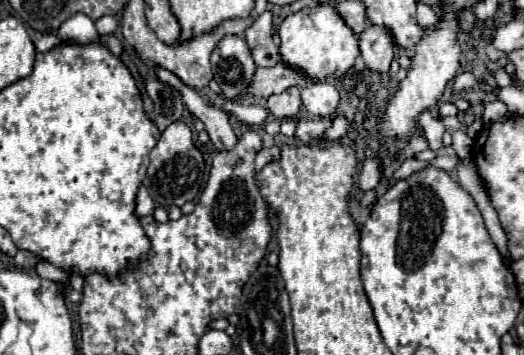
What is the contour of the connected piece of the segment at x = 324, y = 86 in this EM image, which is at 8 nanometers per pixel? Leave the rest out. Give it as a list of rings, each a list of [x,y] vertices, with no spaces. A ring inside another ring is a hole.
[[[328,81],[304,87],[300,91],[300,97],[302,97],[302,107],[316,117],[330,117],[336,111],[340,99],[336,87]]]

